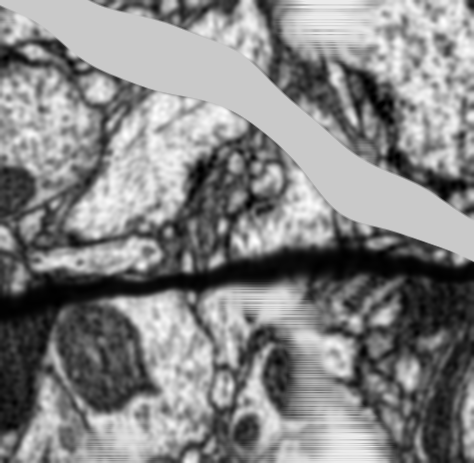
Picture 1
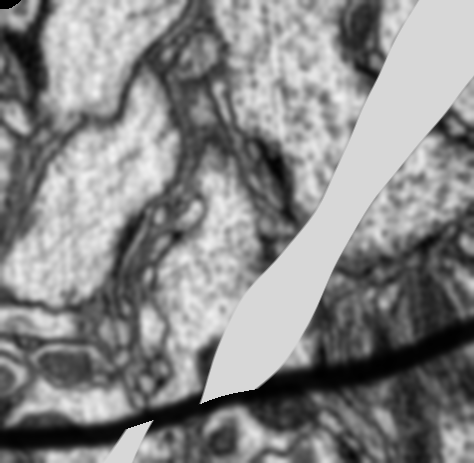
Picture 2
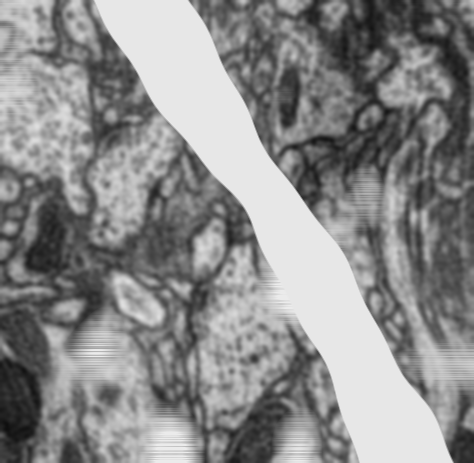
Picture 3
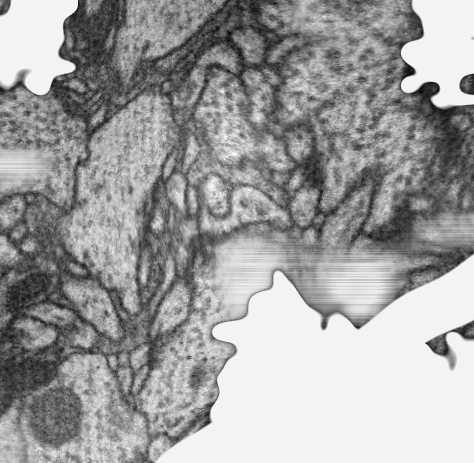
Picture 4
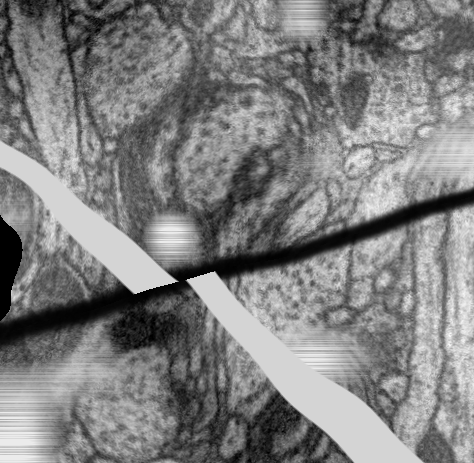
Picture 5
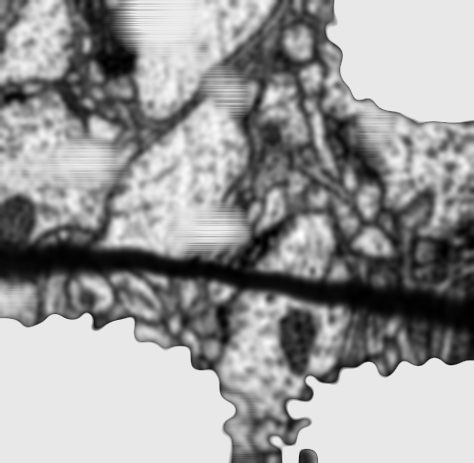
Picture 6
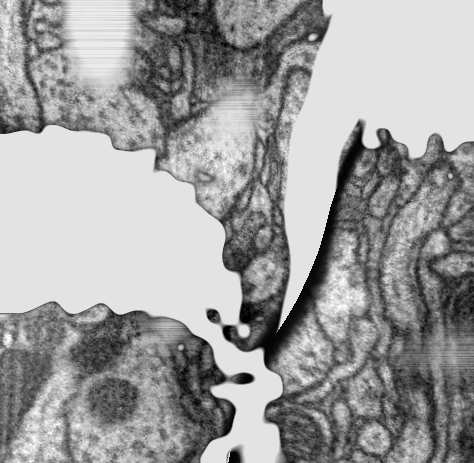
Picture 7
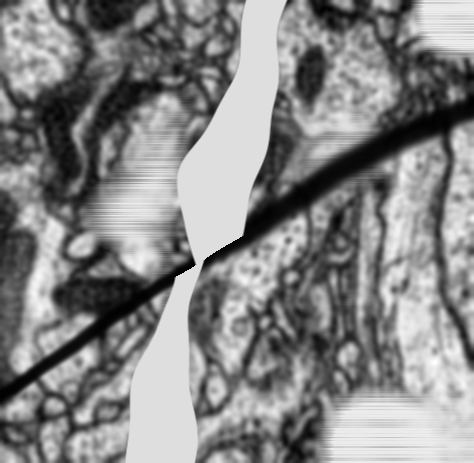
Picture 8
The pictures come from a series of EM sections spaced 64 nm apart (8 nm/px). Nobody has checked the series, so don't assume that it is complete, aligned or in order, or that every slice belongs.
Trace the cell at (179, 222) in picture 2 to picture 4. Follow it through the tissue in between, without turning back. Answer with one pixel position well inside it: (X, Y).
(214, 194)

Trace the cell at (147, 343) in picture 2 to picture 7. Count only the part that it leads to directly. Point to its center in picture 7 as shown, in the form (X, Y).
(262, 280)

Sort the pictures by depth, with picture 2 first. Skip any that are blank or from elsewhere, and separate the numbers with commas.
2, 1, 6, 4, 7, 3, 5, 8

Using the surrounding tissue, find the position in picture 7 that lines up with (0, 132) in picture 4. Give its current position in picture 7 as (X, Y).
(52, 100)

